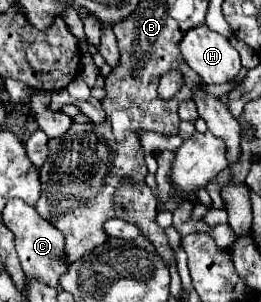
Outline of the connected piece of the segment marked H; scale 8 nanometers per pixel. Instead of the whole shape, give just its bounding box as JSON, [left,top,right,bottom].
[179,25,241,85]

